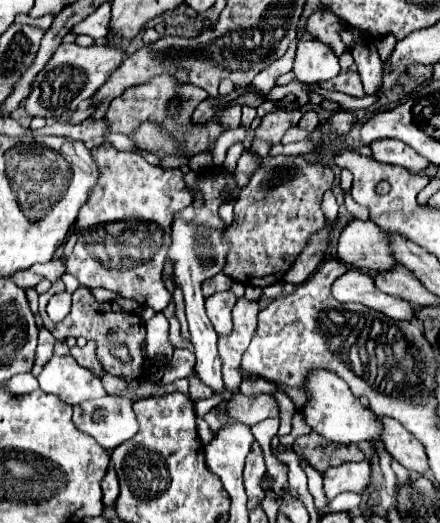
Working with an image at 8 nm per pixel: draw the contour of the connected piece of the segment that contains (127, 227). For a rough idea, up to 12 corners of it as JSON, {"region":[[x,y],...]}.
{"region":[[108,142],[66,270],[162,312],[182,170]]}

